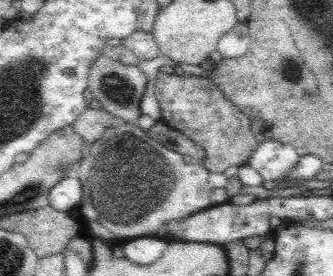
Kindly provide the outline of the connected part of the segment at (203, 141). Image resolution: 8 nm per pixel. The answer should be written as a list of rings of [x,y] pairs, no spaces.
[[[159,71],[155,78],[154,93],[160,104],[160,119],[204,148],[206,157],[199,163],[208,173],[223,173],[230,166],[244,165],[258,147],[257,135],[251,133],[250,118],[232,105],[209,79]]]

